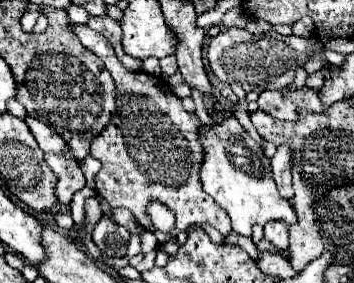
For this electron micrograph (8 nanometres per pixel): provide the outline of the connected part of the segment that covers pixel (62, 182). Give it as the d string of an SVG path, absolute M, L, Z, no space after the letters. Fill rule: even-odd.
M45 154L47 166L55 172L57 184L55 184L55 196L61 206L69 206L71 196L85 186L83 172L79 168L79 160L67 160L65 156Z

